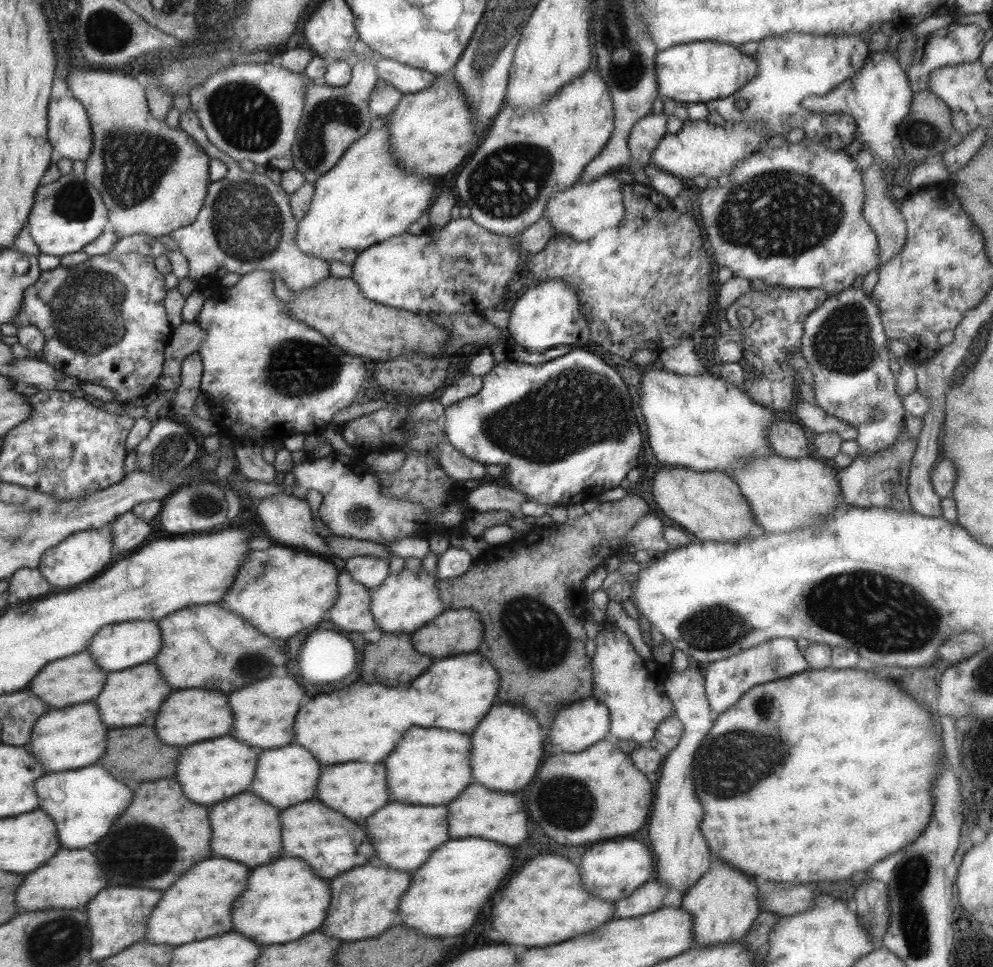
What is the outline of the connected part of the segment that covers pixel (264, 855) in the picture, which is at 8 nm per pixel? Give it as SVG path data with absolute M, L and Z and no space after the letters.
M240 793L230 800L218 802L210 810L212 824L212 840L210 848L214 854L242 862L250 868L278 860L282 856L282 840L280 840L280 812L274 806L268 806L256 794Z

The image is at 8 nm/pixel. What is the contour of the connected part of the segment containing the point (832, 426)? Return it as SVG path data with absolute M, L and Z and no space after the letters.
M803 399L802 402L797 402L796 414L800 418L800 422L815 433L838 433L840 438L844 440L856 440L856 436L858 436L857 430L851 424L832 416L832 414L822 410L820 406L812 405Z

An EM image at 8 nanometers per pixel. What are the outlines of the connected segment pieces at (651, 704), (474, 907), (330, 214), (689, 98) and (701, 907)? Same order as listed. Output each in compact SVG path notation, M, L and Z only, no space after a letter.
M608 619L602 621L591 660L594 672L593 697L609 708L610 737L615 740L634 740L640 746L648 745L655 737L658 725L675 714L674 704L664 686L672 668L658 663L654 658L642 658L624 630L612 625Z
M486 838L450 839L442 843L412 876L412 882L398 906L402 922L424 936L448 938L464 934L474 926L480 908L484 908L492 898L502 880L508 878L512 862L514 856L510 848L486 842Z
M388 115L387 117L382 118L382 123L383 126L380 129L370 128L363 138L360 138L357 142L354 142L354 145L350 146L349 150L346 150L346 153L342 155L342 158L340 158L340 160L336 163L336 166L326 172L326 174L323 174L315 182L315 192L313 194L310 209L308 209L306 216L299 220L298 231L296 231L296 246L298 246L298 248L304 252L304 254L318 256L318 258L324 258L324 260L327 260L328 262L334 262L334 260L338 260L338 262L352 265L354 264L354 260L356 260L356 256L358 256L362 250L366 250L366 248L369 246L410 232L410 225L413 222L416 222L416 220L418 220L424 212L427 212L430 208L430 205L432 205L432 202L434 202L434 198L436 198L436 193L438 193L439 188L439 182L437 181L438 178L426 178L426 176L408 174L408 172L406 172L406 170L404 170L404 168L398 164L398 160L396 160L396 154L392 152L392 149L390 149L389 145L387 144L387 136L389 136L388 127L390 127L390 116Z
M690 42L658 51L656 71L659 98L678 103L703 102L726 98L744 88L758 75L758 62L752 55L742 53L739 47L728 42Z
M714 860L714 870L710 869L690 890L683 895L682 907L692 914L694 920L695 944L716 946L720 942L734 942L748 934L760 912L760 893L756 879L748 874L740 874L726 862Z

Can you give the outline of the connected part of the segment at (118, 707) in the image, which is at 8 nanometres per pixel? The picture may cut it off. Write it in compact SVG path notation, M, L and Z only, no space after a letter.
M153 660L126 670L108 673L104 689L95 699L102 722L108 728L114 729L120 728L120 726L144 724L148 718L152 718L158 712L162 700L170 692L170 686L166 686L166 682L162 682L162 676L158 672L160 670Z

